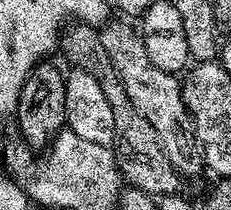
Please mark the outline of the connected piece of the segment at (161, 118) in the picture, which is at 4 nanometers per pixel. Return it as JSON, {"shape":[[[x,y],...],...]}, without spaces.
{"shape":[[[112,19],[103,24],[98,33],[101,46],[105,54],[111,59],[115,73],[119,76],[123,89],[127,91],[127,103],[132,109],[139,111],[138,119],[144,124],[153,126],[157,130],[157,138],[163,147],[167,160],[184,177],[195,176],[199,171],[204,171],[203,153],[195,142],[195,130],[191,123],[191,115],[187,103],[183,100],[181,80],[176,73],[166,72],[147,57],[143,45],[143,37],[135,32],[122,19]]]}

